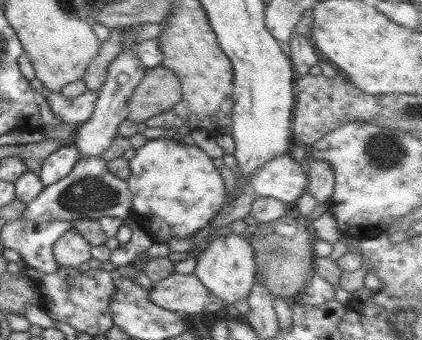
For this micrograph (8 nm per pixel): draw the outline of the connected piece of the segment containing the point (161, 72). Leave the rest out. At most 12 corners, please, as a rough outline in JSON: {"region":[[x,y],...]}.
{"region":[[162,65],[145,70],[127,119],[139,124],[182,99],[180,80]]}

